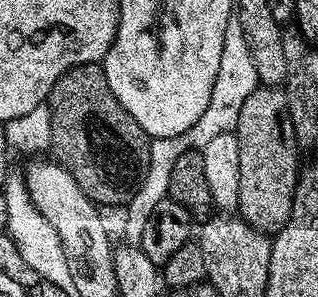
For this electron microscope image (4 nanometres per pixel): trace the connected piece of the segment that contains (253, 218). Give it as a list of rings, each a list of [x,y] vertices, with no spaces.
[[[259,85],[244,100],[236,131],[240,144],[240,200],[237,213],[252,228],[270,236],[282,229],[292,212],[294,189],[300,173],[300,151],[288,116],[285,89]]]

